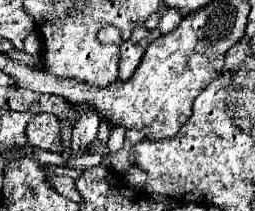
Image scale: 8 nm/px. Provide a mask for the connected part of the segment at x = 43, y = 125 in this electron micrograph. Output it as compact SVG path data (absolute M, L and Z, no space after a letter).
M36 114L28 122L26 138L30 146L50 150L50 152L64 152L64 144L60 138L60 120L54 114Z

